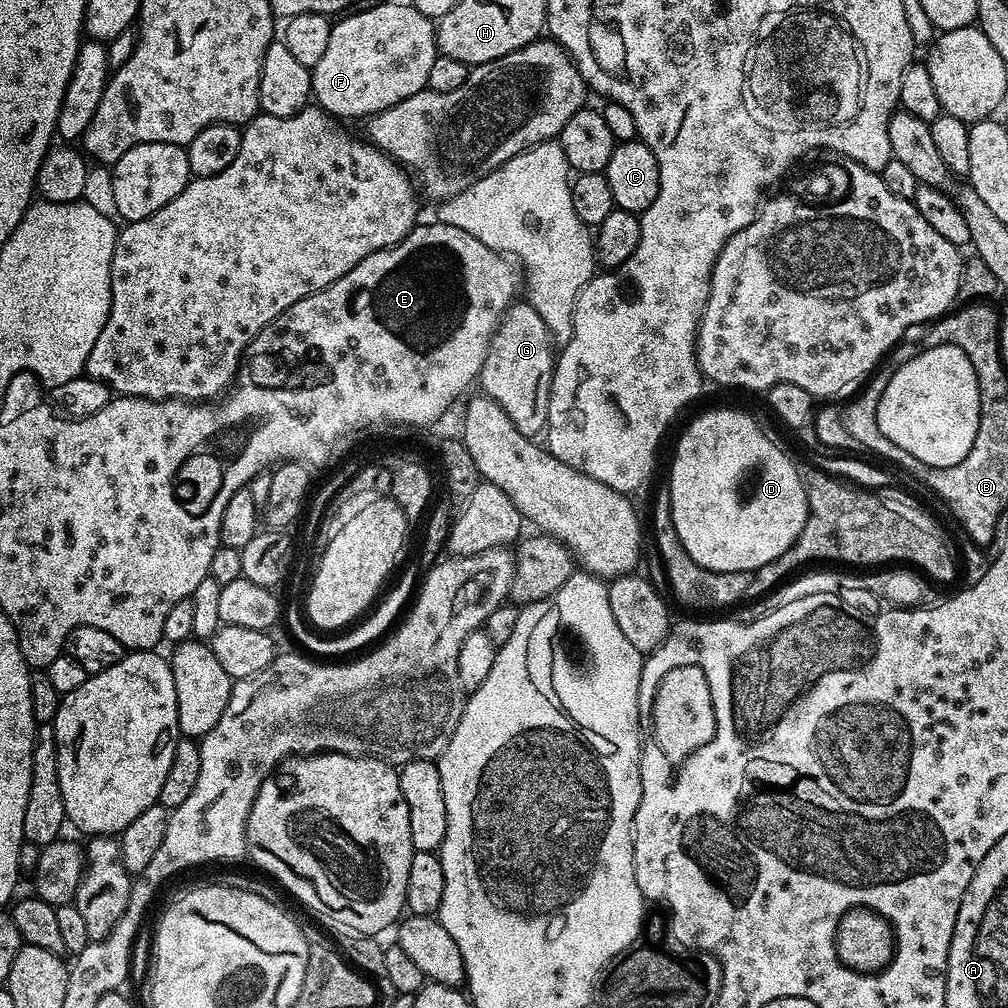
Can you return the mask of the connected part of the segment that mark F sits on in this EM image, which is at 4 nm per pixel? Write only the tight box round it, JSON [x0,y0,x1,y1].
[310,2,438,118]

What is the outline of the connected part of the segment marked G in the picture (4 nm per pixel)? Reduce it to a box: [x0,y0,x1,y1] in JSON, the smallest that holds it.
[478,302,554,437]

